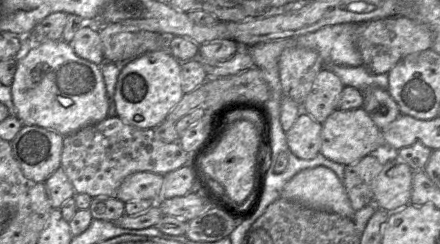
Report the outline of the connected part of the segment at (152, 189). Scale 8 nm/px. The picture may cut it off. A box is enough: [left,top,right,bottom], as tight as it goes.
[116,172,164,203]

